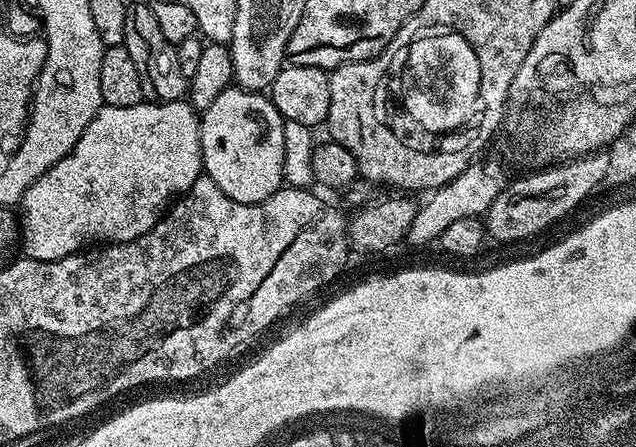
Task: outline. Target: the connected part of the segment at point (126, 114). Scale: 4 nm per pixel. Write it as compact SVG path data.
M187 100L141 103L134 107L101 105L78 143L26 191L18 206L19 248L23 256L53 261L101 243L133 241L146 235L162 214L202 175L201 114Z

